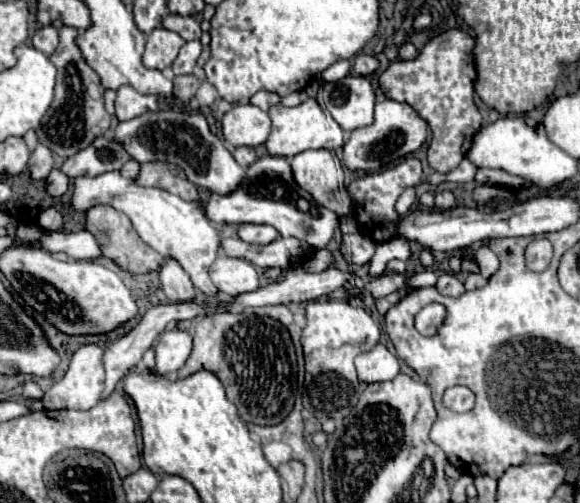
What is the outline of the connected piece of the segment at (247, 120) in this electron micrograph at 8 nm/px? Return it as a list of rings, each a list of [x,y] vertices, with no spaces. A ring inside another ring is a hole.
[[[233,105],[221,121],[223,137],[233,147],[257,147],[271,133],[271,119],[255,105]]]

